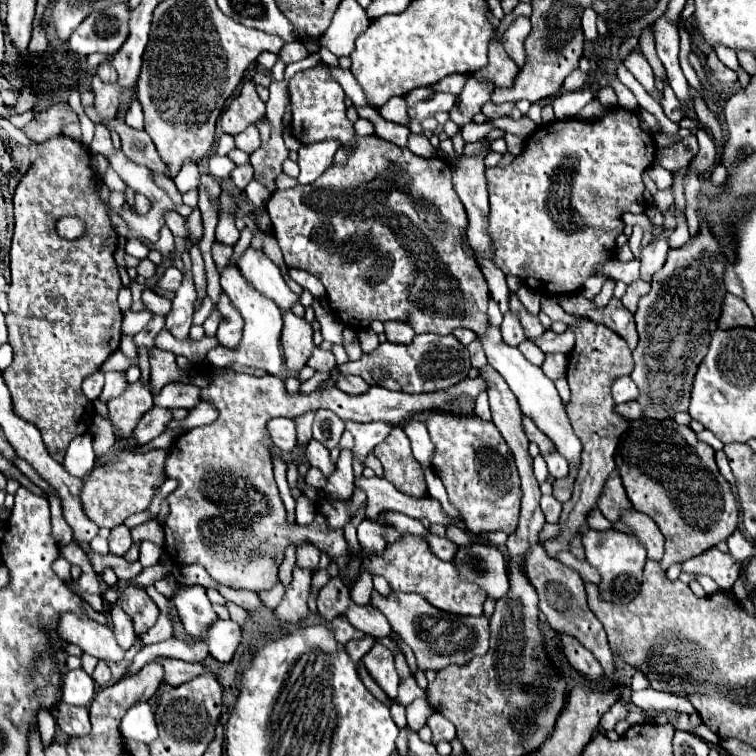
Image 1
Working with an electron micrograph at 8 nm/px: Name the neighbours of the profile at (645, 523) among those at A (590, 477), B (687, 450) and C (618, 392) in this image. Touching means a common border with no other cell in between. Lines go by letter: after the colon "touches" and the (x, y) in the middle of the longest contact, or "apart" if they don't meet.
A: apart
B: touches (657, 526)
C: apart

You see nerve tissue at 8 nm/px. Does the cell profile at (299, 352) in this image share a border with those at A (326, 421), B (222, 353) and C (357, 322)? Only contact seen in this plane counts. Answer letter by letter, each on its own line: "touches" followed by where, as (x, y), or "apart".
A: apart
B: touches (281, 343)
C: apart

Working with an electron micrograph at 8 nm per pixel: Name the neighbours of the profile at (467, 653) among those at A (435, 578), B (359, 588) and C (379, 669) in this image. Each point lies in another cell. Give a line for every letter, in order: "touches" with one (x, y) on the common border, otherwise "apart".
A: touches (436, 606)
B: touches (371, 596)
C: apart

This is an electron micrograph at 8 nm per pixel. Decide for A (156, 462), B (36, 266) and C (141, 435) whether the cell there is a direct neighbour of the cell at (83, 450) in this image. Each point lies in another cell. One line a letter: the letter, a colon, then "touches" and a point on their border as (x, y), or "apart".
A: touches (91, 470)
B: touches (70, 442)
C: apart

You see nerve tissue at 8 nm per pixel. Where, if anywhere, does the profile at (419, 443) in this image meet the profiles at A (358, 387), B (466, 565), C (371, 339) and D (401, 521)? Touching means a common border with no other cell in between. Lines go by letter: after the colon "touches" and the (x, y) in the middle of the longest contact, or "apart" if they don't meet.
A: apart
B: apart
C: apart
D: apart

